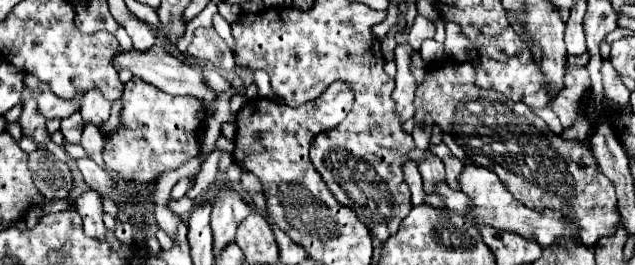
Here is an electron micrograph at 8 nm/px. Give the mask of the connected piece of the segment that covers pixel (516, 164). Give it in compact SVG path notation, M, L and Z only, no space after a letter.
M469 62L429 70L415 96L415 106L427 110L441 130L453 132L465 152L465 162L487 166L527 208L559 210L575 220L583 246L593 248L599 238L615 234L619 226L615 188L599 172L591 148L555 136L523 102L507 102L495 90L479 90L473 82L475 68Z

